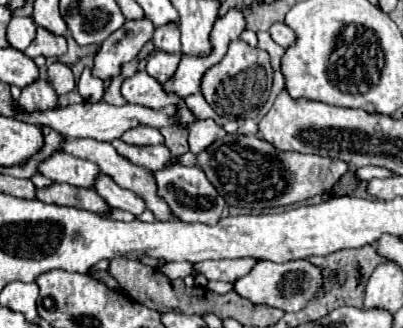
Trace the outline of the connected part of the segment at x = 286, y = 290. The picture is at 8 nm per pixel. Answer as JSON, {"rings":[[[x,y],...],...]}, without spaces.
{"rings":[[[257,260],[249,274],[233,282],[233,290],[251,302],[275,306],[275,308],[281,308],[283,312],[297,312],[305,306],[305,302],[309,302],[309,298],[319,294],[321,284],[323,284],[321,270],[307,260],[289,260],[285,264]]]}

